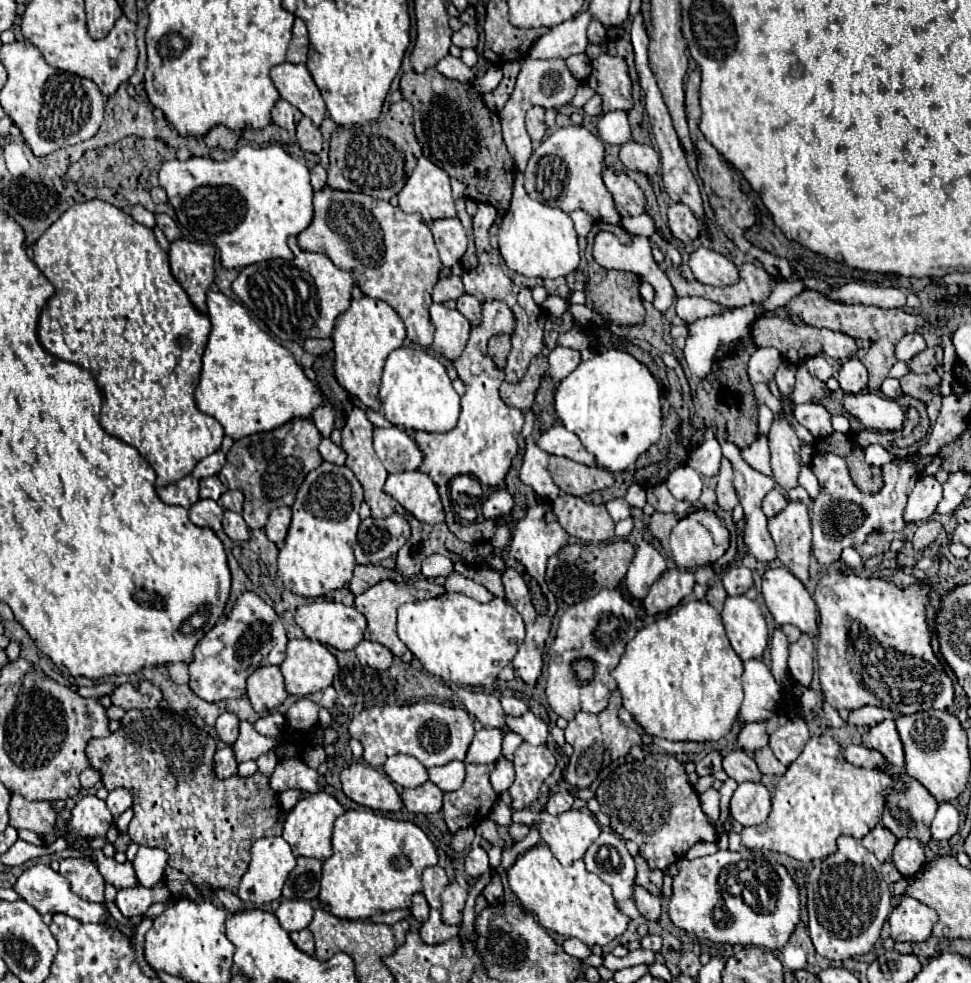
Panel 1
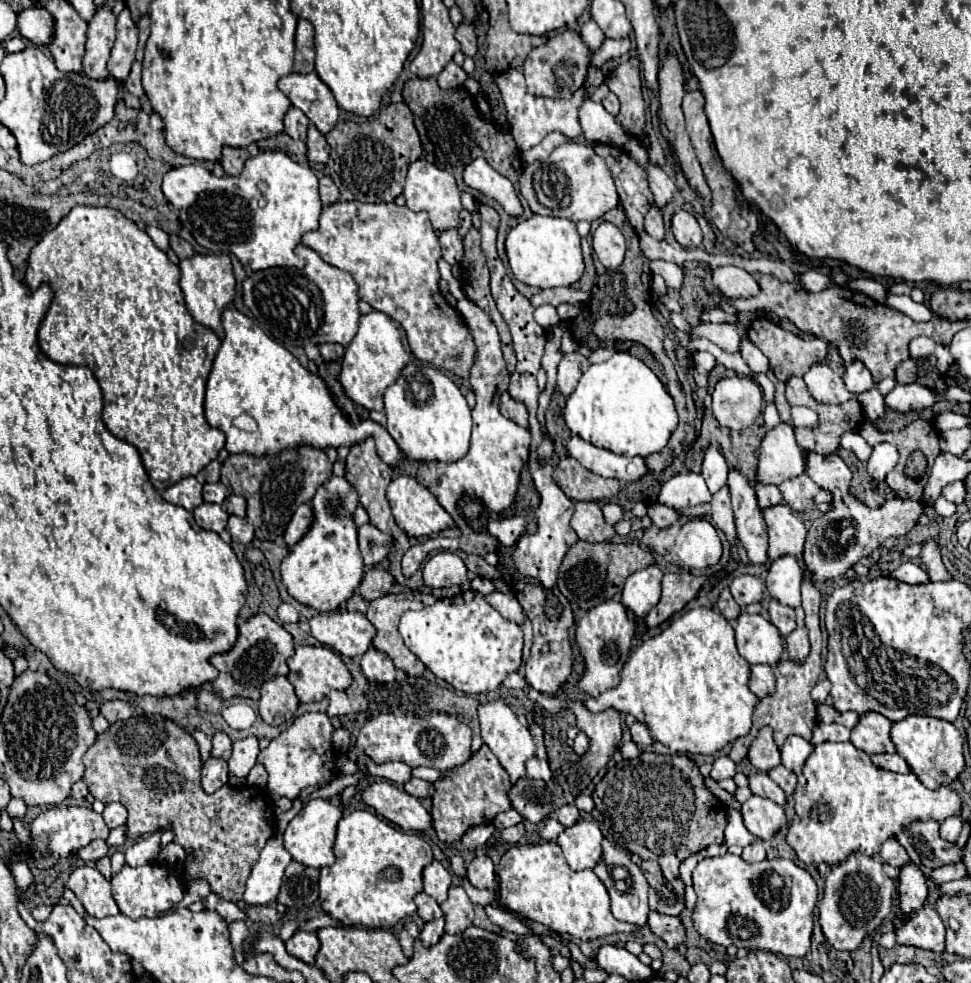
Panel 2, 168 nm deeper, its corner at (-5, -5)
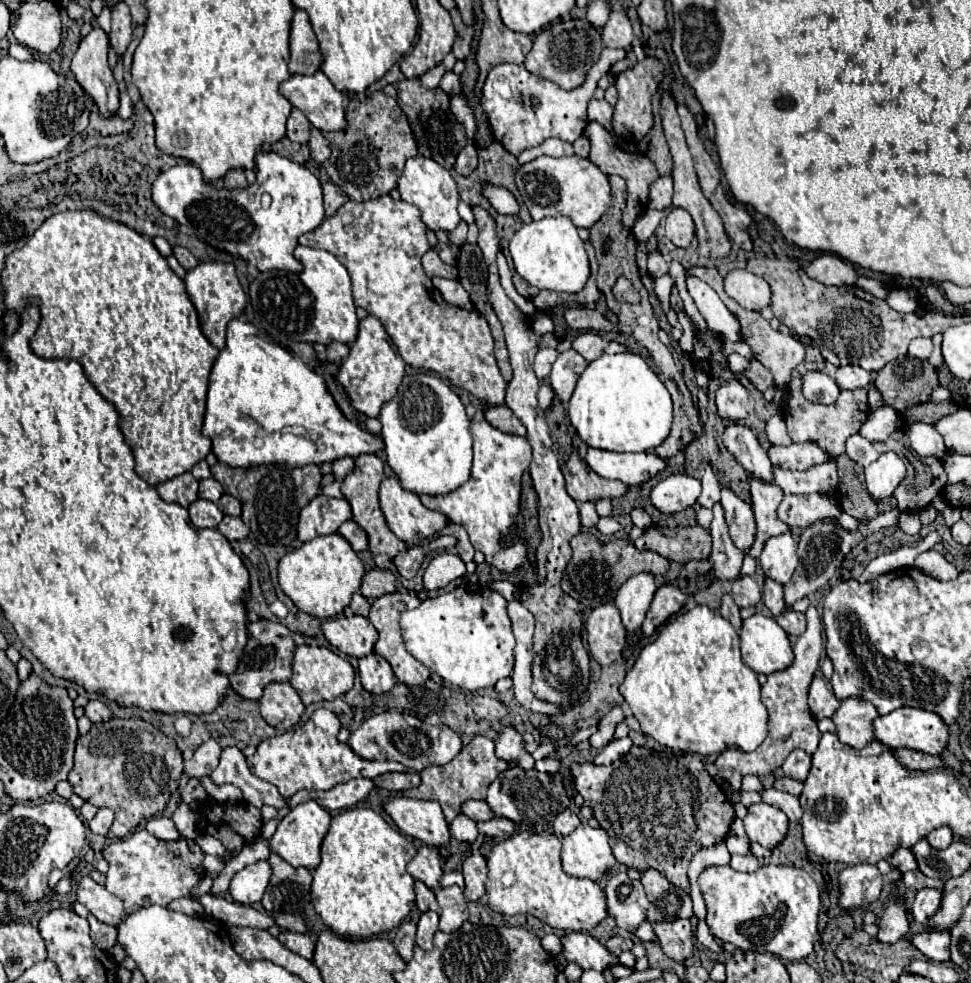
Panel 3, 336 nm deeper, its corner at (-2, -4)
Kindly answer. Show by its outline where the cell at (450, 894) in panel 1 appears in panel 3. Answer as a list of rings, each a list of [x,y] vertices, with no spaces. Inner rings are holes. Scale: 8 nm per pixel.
[[[447,886],[435,892],[437,902],[441,906],[441,918],[439,918],[439,930],[441,932],[453,932],[463,926],[463,922],[469,918],[467,910],[467,898],[463,896],[459,886]]]

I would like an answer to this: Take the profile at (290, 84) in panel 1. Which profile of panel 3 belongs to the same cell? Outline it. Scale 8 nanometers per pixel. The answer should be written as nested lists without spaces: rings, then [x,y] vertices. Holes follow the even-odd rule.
[[[321,70],[311,76],[293,74],[279,84],[279,92],[321,132],[341,130],[345,126],[343,92],[335,90]]]

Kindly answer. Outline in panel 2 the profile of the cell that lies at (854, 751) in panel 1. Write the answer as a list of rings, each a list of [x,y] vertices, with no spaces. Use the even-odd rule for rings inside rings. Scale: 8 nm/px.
[[[880,753],[880,755],[872,755],[872,761],[888,771],[896,771],[896,773],[910,773],[910,765],[898,755],[898,753]]]

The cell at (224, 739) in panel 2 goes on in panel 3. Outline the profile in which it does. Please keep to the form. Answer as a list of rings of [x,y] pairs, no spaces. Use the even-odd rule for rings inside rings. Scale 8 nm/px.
[[[207,740],[203,742],[191,760],[185,760],[185,774],[191,778],[203,778],[209,776],[217,764],[219,764],[219,756],[221,756],[221,746],[217,744],[217,740]]]

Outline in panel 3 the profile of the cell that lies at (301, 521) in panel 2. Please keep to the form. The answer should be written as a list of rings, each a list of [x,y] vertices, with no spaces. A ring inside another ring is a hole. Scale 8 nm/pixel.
[[[319,494],[307,506],[301,508],[297,538],[301,542],[307,542],[321,534],[333,534],[343,522],[351,518],[353,518],[353,512],[345,498],[337,500],[337,498],[327,498]]]

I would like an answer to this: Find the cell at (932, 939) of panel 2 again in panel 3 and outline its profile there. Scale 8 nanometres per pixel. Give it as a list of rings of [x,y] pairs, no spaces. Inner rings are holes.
[[[923,930],[913,934],[911,944],[933,962],[949,960],[949,930]]]

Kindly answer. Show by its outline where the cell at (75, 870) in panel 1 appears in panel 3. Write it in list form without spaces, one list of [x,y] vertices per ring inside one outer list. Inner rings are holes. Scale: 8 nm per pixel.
[[[83,876],[77,882],[77,900],[99,920],[105,924],[115,926],[119,920],[123,920],[123,902],[109,894],[105,886],[97,884],[91,876]]]

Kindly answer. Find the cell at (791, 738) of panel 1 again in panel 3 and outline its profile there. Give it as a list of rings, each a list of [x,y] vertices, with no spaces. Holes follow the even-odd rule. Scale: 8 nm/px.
[[[795,748],[795,750],[787,756],[787,760],[783,762],[781,768],[783,768],[785,776],[791,776],[791,778],[803,782],[803,780],[807,778],[809,768],[811,768],[811,756],[809,756],[807,752],[803,752],[801,748]]]

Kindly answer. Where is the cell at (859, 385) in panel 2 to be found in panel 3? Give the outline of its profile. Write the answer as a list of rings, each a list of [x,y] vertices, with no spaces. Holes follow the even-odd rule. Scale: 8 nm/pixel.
[[[841,366],[837,370],[837,384],[841,390],[867,388],[871,384],[871,380],[873,380],[871,372],[863,370],[861,366]]]

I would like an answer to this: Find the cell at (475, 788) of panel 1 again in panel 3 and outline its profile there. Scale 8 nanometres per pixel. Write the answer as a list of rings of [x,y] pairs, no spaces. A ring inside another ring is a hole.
[[[473,736],[473,740],[463,746],[463,750],[447,764],[443,766],[431,766],[421,772],[421,786],[405,790],[403,794],[409,798],[419,798],[419,800],[435,800],[441,804],[445,820],[451,824],[455,816],[461,814],[461,806],[467,800],[485,800],[489,784],[499,776],[501,770],[505,770],[507,764],[501,762],[495,756],[495,744],[493,740],[485,736]]]

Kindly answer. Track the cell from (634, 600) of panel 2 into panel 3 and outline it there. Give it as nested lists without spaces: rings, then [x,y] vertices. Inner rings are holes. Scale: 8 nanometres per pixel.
[[[635,574],[631,576],[619,590],[615,596],[615,606],[621,612],[623,624],[627,628],[627,632],[637,630],[643,620],[645,620],[645,612],[649,610],[649,604],[653,600],[653,594],[657,590],[655,584],[655,576],[653,574]]]

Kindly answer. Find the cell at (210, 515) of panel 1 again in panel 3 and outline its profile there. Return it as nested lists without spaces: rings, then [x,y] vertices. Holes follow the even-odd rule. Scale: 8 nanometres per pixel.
[[[195,500],[189,506],[189,516],[195,528],[217,528],[219,520],[223,520],[223,512],[209,500]]]

